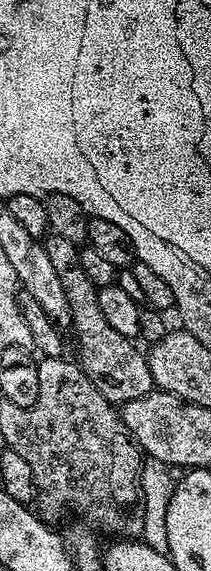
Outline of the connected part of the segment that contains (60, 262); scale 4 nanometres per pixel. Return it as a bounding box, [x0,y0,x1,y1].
[44,234,154,404]

